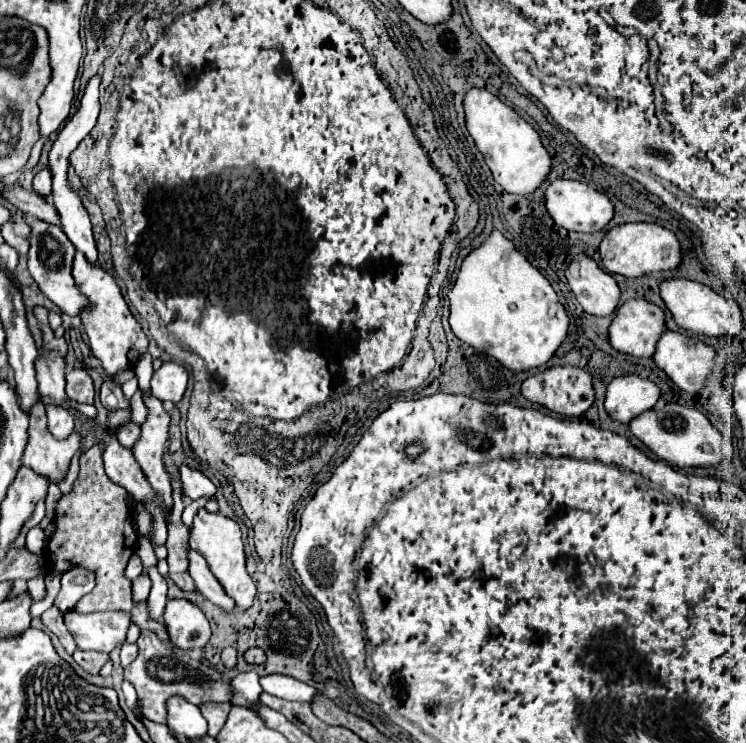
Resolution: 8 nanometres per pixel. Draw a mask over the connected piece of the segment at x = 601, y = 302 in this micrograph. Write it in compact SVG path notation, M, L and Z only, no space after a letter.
M578 254L566 268L566 278L576 300L592 316L610 316L618 308L620 288L616 280L598 268L586 254Z

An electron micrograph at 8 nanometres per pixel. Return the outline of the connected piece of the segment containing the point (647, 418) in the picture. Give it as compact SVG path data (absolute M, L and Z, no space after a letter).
M680 404L654 408L652 412L646 412L644 416L632 420L630 430L660 460L670 462L678 468L714 468L726 460L722 452L722 434L710 424L710 420L702 412L694 408L686 408Z

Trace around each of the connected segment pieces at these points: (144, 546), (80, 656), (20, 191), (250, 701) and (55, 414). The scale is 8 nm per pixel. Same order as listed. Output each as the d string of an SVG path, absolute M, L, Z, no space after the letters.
M139 537L135 545L134 553L140 557L143 563L142 574L147 575L148 569L152 566L156 566L158 563L158 559L154 554L154 549L151 546L149 539L146 537Z
M76 650L76 652L74 652L74 660L76 660L84 670L96 672L96 670L100 670L100 666L102 666L104 662L110 662L110 656L106 654L106 658L104 658L104 654L98 654L98 652L82 652L82 650Z
M18 184L6 186L2 190L2 200L8 200L10 204L14 204L18 210L22 210L28 216L34 216L50 224L58 224L58 216L52 204L46 202L42 196L36 196L36 192L28 192Z
M254 672L238 674L238 676L232 680L232 686L234 686L234 700L232 700L234 706L254 708L254 706L260 704L260 694L262 694L264 690L262 690L262 686L260 686L260 678L258 678Z
M48 406L46 412L48 412L48 428L58 440L60 438L64 440L64 436L72 434L72 430L76 426L72 412L68 412L66 408L60 408L60 406Z

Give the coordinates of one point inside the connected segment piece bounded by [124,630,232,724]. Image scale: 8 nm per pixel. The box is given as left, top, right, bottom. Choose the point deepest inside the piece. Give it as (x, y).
(160, 672)

